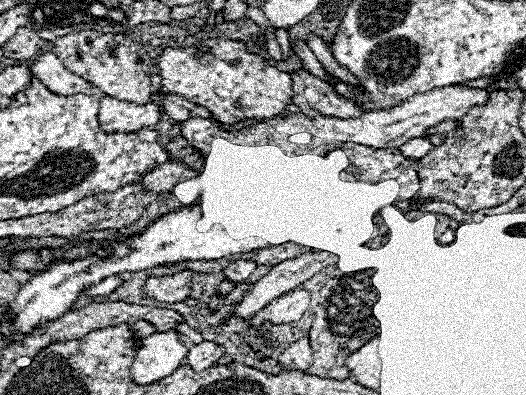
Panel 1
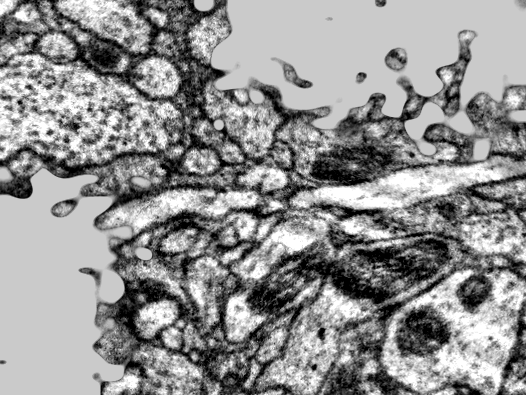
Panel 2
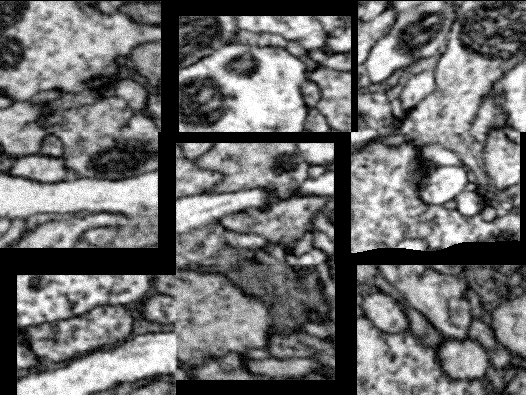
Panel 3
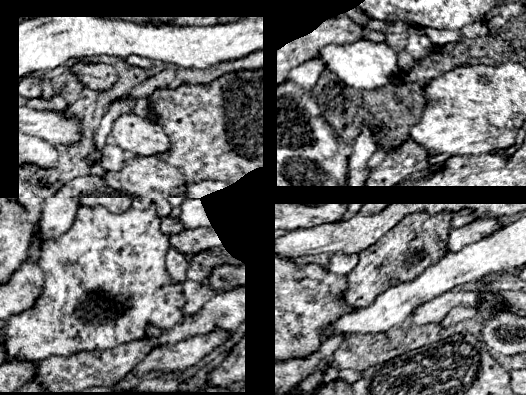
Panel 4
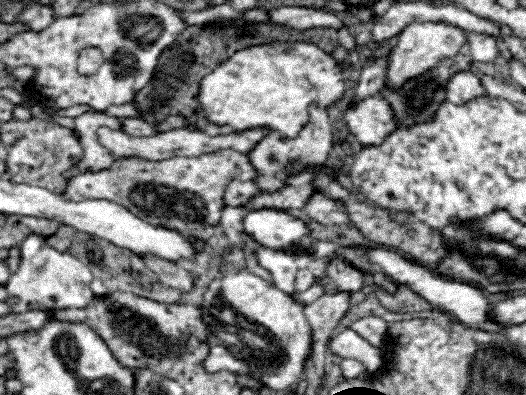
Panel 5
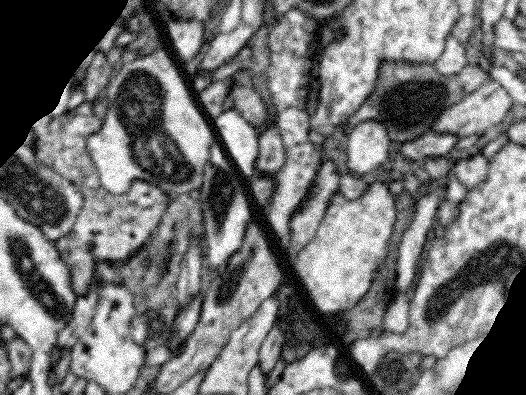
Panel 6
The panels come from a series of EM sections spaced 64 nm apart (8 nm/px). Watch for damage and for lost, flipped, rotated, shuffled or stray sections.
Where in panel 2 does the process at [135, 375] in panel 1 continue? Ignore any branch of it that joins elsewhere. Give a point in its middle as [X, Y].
[148, 321]

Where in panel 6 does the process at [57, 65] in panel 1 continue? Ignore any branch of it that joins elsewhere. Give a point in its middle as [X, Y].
[451, 62]

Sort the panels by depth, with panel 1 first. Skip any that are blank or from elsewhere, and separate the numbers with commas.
1, 4, 3, 2, 5, 6

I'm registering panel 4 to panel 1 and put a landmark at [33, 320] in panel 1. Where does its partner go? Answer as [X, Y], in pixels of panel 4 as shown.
[227, 51]

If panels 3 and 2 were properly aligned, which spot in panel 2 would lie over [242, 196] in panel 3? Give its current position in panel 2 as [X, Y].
[479, 168]

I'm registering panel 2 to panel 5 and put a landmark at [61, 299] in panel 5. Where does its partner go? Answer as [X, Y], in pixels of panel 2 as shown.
[488, 250]

